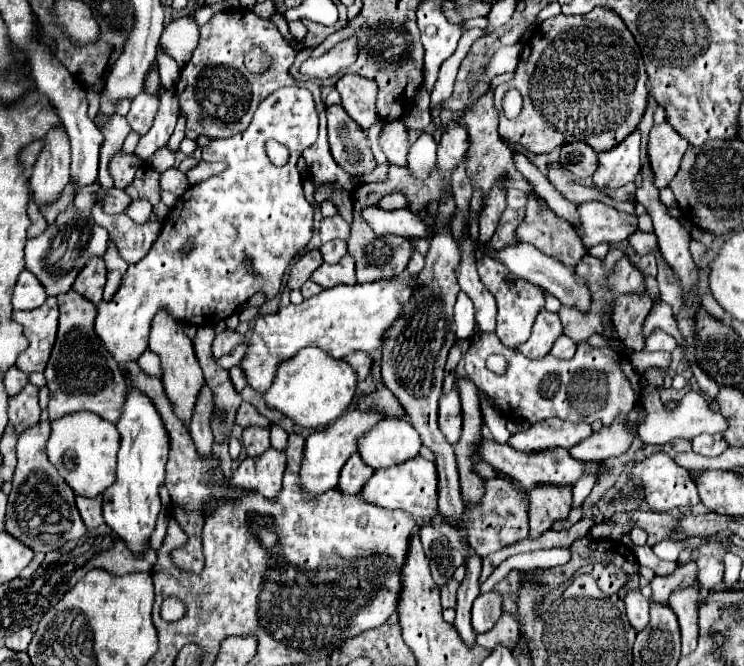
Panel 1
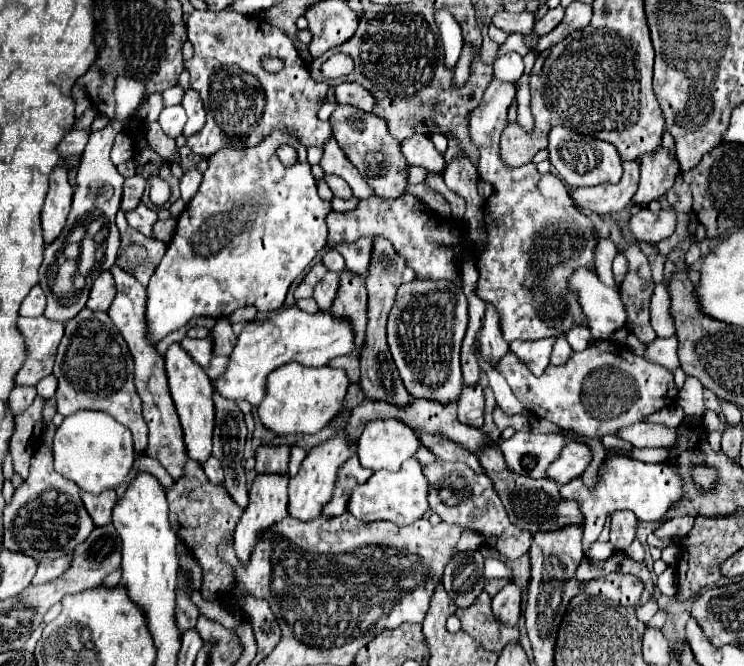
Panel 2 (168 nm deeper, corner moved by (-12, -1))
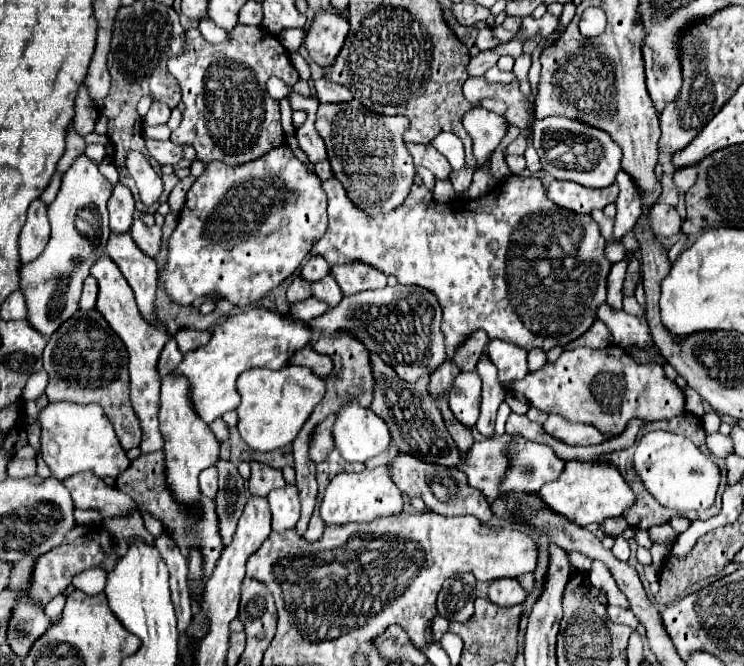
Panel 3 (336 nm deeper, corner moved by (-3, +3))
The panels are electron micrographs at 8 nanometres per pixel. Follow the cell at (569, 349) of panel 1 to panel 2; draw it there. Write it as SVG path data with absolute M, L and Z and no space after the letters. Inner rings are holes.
M562 335L554 343L554 349L552 349L552 355L550 355L550 365L564 365L564 361L568 361L570 355L572 355L572 349L570 349L566 337Z

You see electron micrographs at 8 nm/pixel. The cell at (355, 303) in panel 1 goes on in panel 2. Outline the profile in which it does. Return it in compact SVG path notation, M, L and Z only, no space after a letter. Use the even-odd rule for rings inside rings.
M296 305L272 313L264 321L246 323L234 351L230 353L226 371L214 379L214 389L228 401L248 401L250 405L258 405L264 399L264 385L268 373L286 365L286 363L300 363L308 367L324 367L330 359L348 355L354 351L354 331L348 321L334 319L330 313L316 313L310 315Z

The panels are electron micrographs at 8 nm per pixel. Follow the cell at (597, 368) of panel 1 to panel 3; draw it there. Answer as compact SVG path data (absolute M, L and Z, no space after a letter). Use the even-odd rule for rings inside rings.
M611 345L607 349L589 349L589 347L577 347L571 351L565 351L555 363L547 363L543 369L529 373L525 379L511 381L505 385L509 391L521 393L527 397L527 401L545 413L561 415L563 419L571 423L591 423L597 429L619 435L623 433L629 419L639 417L645 421L657 421L657 419L671 419L675 415L681 415L685 411L685 395L679 389L677 383L673 383L663 367L659 363L637 363L625 349Z

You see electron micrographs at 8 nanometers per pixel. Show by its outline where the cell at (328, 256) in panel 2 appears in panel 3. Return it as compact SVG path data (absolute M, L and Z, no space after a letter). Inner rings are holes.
M311 255L309 261L301 269L301 277L307 279L309 283L321 281L325 275L329 275L329 263L319 255Z

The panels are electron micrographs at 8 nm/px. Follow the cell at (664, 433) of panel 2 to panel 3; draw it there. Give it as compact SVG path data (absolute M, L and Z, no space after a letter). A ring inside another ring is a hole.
M549 415L549 419L543 423L545 431L569 445L599 445L611 439L609 433L599 431L593 425L577 425L563 421L559 415Z

